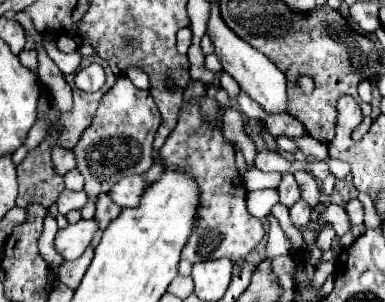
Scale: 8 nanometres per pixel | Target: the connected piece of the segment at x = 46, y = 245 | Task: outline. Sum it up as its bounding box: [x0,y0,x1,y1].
[39,213,63,267]

